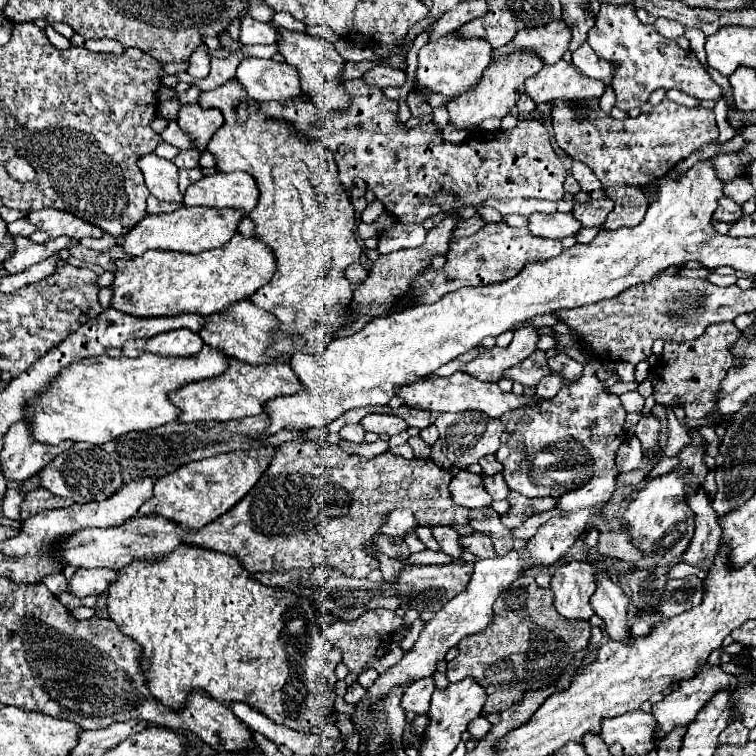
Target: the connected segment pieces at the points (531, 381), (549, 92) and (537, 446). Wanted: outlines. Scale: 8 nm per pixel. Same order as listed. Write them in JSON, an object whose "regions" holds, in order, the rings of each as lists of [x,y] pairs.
{"regions":[[[[534,351],[530,357],[526,357],[526,361],[514,365],[502,377],[512,379],[514,383],[522,383],[524,387],[534,387],[538,383],[538,379],[542,379],[542,375],[550,374],[546,367],[546,353]]],[[[560,59],[554,65],[544,65],[534,77],[526,79],[526,95],[532,97],[536,103],[552,101],[552,99],[598,99],[604,93],[604,83],[592,77],[582,75],[574,63],[566,63]]],[[[588,363],[584,375],[562,387],[554,399],[538,399],[538,405],[526,403],[500,417],[504,423],[502,447],[496,457],[504,465],[504,479],[510,489],[524,497],[554,497],[586,483],[594,473],[612,469],[616,449],[624,441],[626,411],[620,399],[606,393],[596,377],[600,363]]]]}

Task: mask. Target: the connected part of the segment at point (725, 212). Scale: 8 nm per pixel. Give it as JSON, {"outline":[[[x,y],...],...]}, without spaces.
{"outline":[[[722,197],[722,203],[718,203],[718,209],[714,211],[714,219],[726,221],[726,223],[734,223],[740,217],[742,217],[742,205],[738,205],[730,197]]]}

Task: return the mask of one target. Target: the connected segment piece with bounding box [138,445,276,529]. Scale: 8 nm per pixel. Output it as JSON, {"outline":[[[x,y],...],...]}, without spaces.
{"outline":[[[262,447],[250,451],[224,453],[214,459],[188,463],[178,471],[158,479],[154,483],[154,497],[150,497],[138,511],[138,515],[162,515],[176,521],[186,529],[200,529],[202,525],[218,519],[230,507],[234,507],[262,477],[274,459],[276,447]]]}

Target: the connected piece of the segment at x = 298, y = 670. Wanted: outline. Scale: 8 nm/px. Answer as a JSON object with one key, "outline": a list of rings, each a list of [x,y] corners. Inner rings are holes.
{"outline":[[[180,543],[164,559],[158,559],[158,561],[144,561],[144,559],[132,561],[130,565],[126,565],[124,569],[118,571],[118,579],[108,589],[108,615],[124,635],[132,637],[136,643],[140,643],[144,647],[144,655],[142,655],[144,663],[142,665],[146,669],[148,687],[150,687],[150,691],[152,691],[152,695],[156,699],[170,705],[172,709],[180,709],[184,705],[184,701],[186,701],[186,695],[192,689],[204,689],[214,699],[218,699],[222,703],[244,701],[244,703],[252,705],[254,709],[268,715],[270,719],[274,719],[280,725],[286,725],[286,727],[290,727],[294,731],[310,733],[310,729],[320,725],[324,715],[334,705],[334,697],[336,697],[334,683],[338,681],[336,675],[334,675],[334,669],[342,661],[342,653],[338,649],[334,649],[334,653],[332,653],[330,643],[326,639],[322,639],[322,631],[318,631],[318,619],[316,619],[316,611],[314,611],[312,603],[306,597],[298,597],[294,591],[288,591],[288,589],[282,589],[282,587],[268,587],[268,585],[256,581],[252,577],[252,573],[242,565],[242,561],[238,557],[234,557],[234,555],[202,549],[202,547],[196,547],[196,545],[190,545],[190,543]]]}

